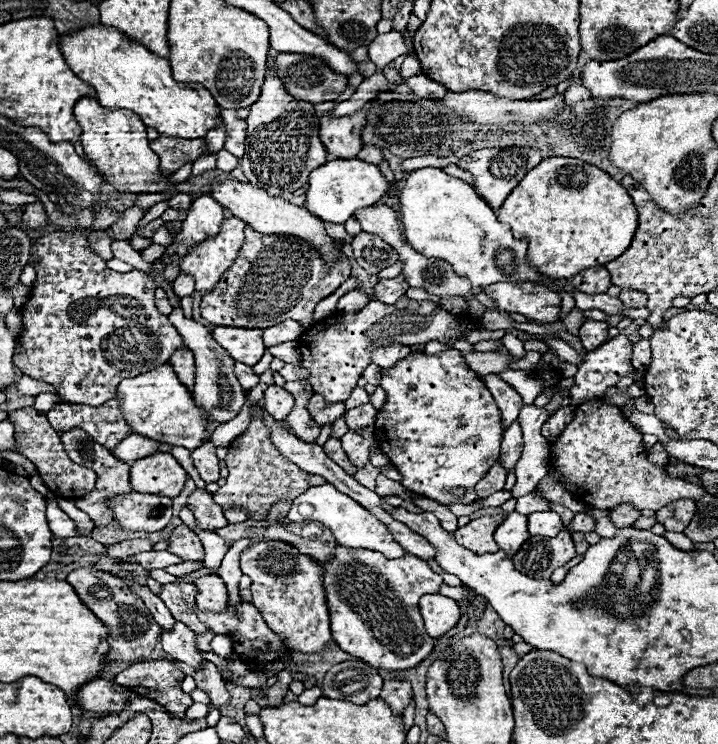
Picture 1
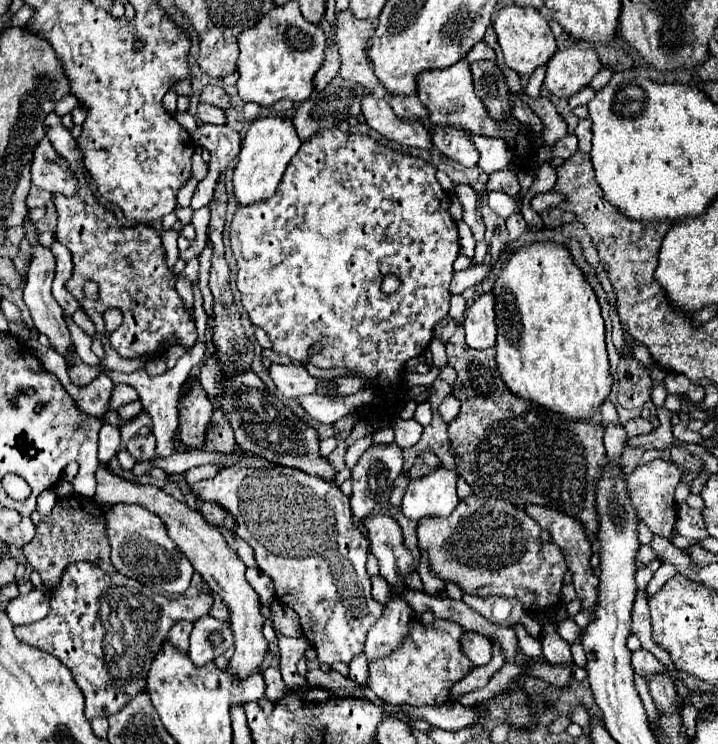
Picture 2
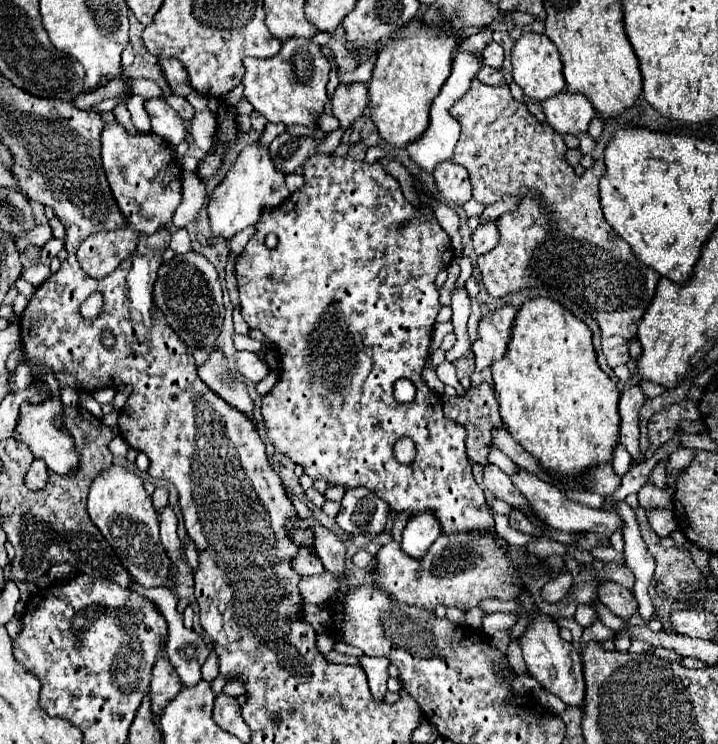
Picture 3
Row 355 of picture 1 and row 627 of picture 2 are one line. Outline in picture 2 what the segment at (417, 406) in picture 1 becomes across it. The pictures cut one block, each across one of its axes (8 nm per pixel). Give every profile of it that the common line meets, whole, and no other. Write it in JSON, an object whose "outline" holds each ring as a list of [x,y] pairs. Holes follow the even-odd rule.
{"outline":[[[440,618],[436,620],[434,628],[426,628],[422,622],[410,622],[410,628],[410,638],[406,638],[398,650],[394,650],[388,658],[370,664],[368,686],[388,704],[442,704],[450,698],[448,688],[474,668],[460,652],[460,638],[464,628],[456,622]]]}

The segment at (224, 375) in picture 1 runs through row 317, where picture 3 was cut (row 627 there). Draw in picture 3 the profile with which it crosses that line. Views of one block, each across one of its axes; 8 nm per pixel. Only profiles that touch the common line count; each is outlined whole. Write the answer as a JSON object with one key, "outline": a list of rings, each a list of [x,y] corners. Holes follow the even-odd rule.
{"outline":[[[140,588],[140,592],[144,592],[146,598],[152,598],[156,606],[162,606],[162,614],[164,614],[164,618],[166,618],[166,622],[168,622],[166,656],[168,656],[172,668],[176,670],[176,674],[178,674],[182,686],[184,686],[184,688],[196,686],[196,684],[202,680],[202,676],[200,676],[200,666],[206,662],[206,658],[208,658],[208,654],[210,654],[208,644],[206,644],[204,638],[200,638],[194,630],[184,628],[182,616],[180,616],[180,614],[176,612],[176,608],[174,608],[174,606],[178,604],[178,598],[176,598],[174,594],[170,594],[168,588]]]}

